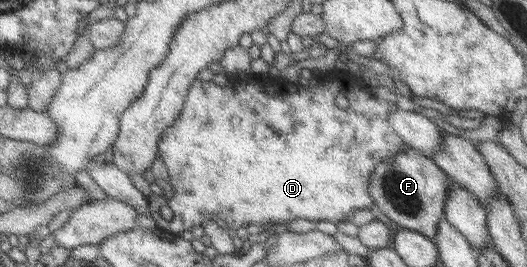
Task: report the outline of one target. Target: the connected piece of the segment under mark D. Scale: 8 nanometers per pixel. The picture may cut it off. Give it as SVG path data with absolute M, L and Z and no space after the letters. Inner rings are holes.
M332 69L332 81L319 81L314 85L304 88L298 83L282 85L270 85L272 93L266 91L268 87L259 81L242 81L240 91L236 91L234 87L220 87L216 83L210 81L197 80L192 84L190 89L185 110L179 115L178 120L168 129L165 130L163 139L159 144L159 155L163 159L167 171L169 173L169 183L173 188L173 192L166 196L166 205L172 210L174 217L170 221L158 219L158 223L166 229L166 231L178 234L182 231L194 231L196 225L203 227L204 222L211 221L212 214L216 214L227 227L236 230L238 227L246 227L248 223L272 223L280 225L287 224L290 221L303 219L306 221L330 222L337 224L345 222L346 219L359 210L369 210L373 205L368 195L368 179L374 165L388 159L388 157L396 156L400 151L405 149L401 140L392 132L389 125L389 116L395 111L395 105L386 101L378 100L374 97L370 87L366 84L358 85L356 81L352 81L352 85L336 84L336 69ZM342 94L348 100L348 107L344 110L337 109L334 97Z

